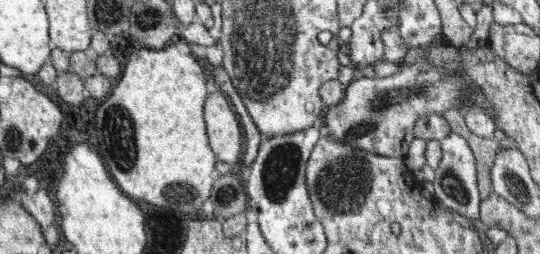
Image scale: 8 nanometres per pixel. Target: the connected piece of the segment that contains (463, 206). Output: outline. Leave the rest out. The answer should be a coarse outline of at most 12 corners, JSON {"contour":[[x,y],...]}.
{"contour":[[453,131],[439,140],[434,196],[479,221],[473,152]]}

